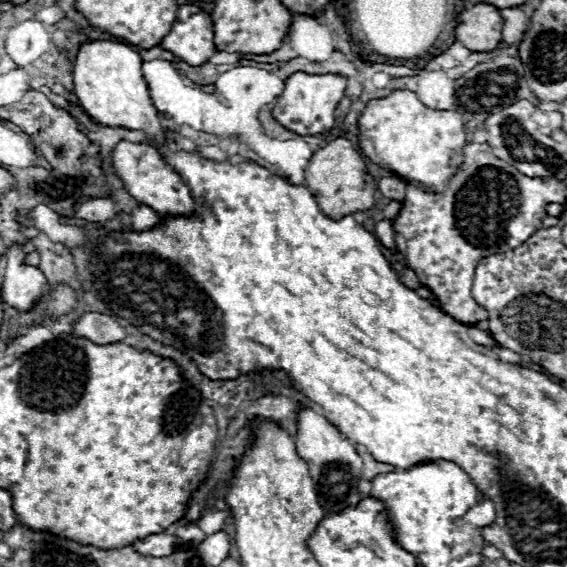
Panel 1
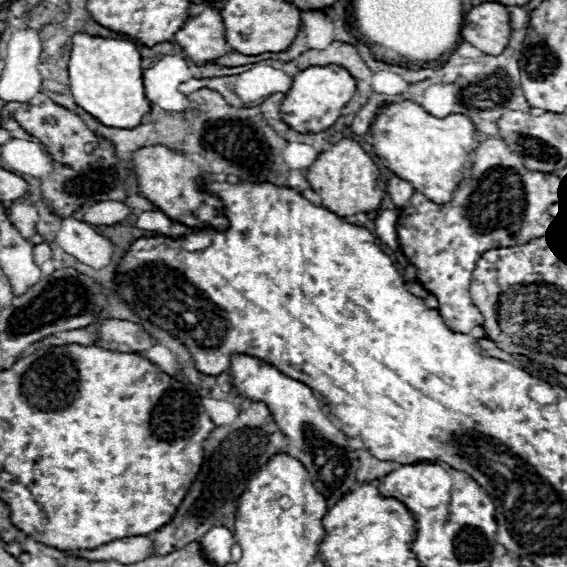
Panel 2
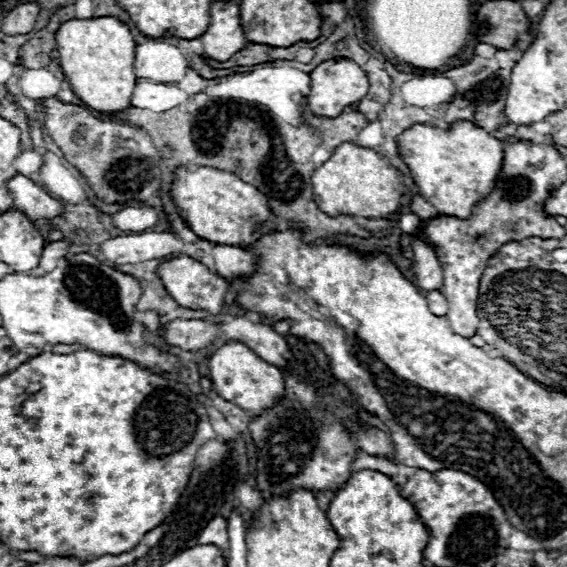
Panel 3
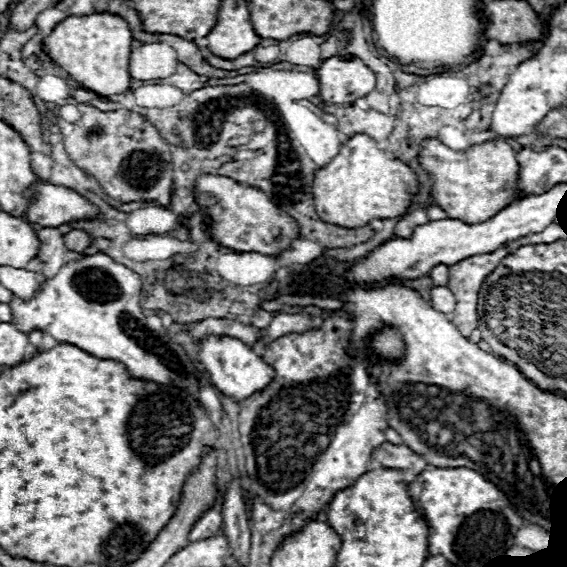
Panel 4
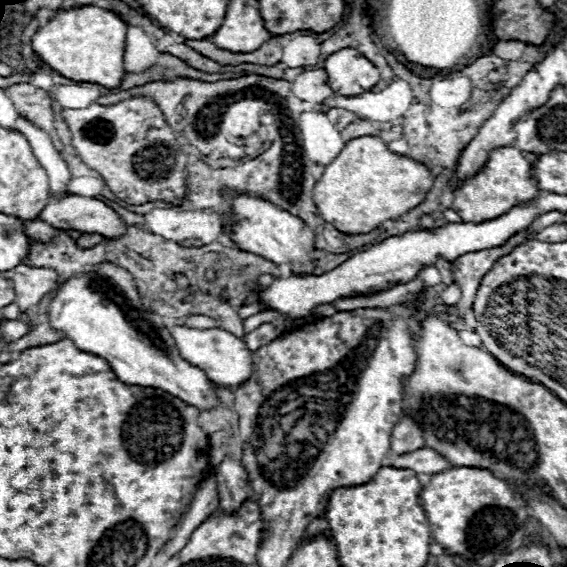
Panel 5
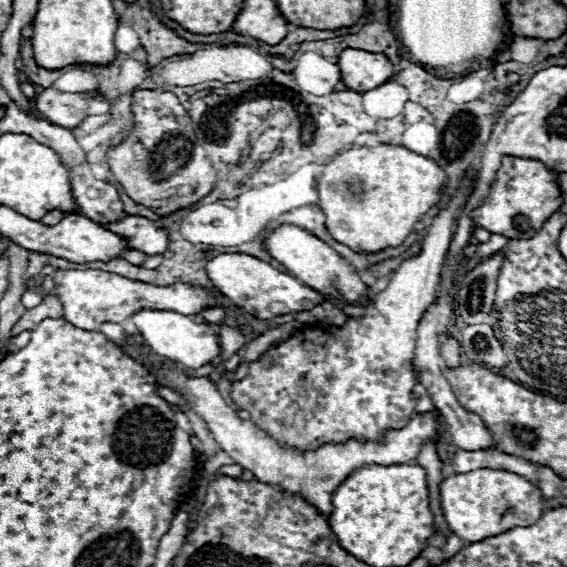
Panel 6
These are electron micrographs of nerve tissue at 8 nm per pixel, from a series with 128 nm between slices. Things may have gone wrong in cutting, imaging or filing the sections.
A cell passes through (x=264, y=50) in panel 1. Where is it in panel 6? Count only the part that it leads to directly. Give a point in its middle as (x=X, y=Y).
(x=308, y=0)

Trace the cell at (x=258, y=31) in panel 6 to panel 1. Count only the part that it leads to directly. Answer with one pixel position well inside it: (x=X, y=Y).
(x=192, y=38)

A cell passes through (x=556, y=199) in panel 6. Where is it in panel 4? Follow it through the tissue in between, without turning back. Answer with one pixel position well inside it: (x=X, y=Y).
(x=473, y=185)

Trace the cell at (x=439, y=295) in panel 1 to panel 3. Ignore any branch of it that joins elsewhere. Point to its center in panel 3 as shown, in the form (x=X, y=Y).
(x=515, y=210)

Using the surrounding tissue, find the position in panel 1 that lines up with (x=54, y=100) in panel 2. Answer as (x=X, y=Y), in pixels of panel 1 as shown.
(x=54, y=100)

